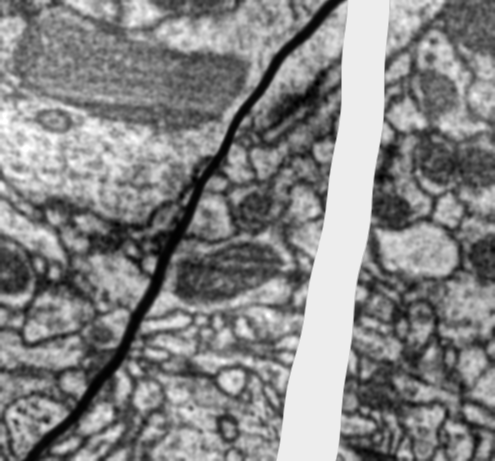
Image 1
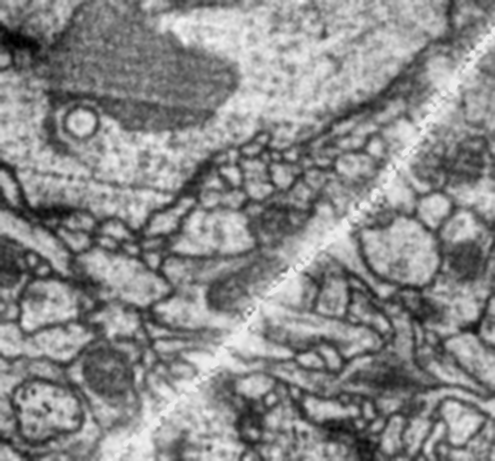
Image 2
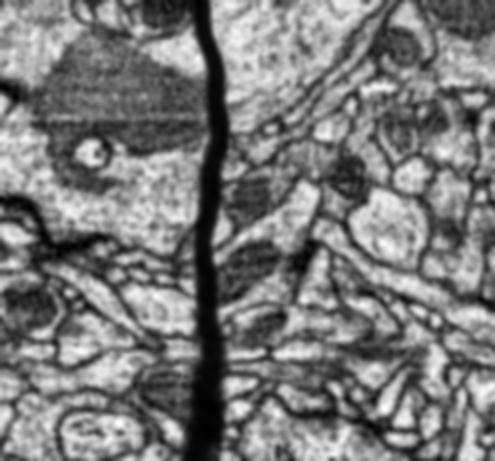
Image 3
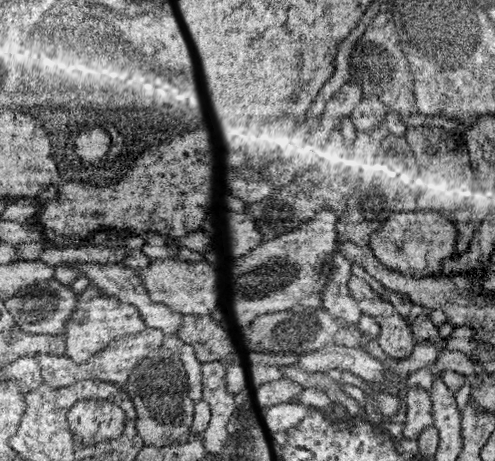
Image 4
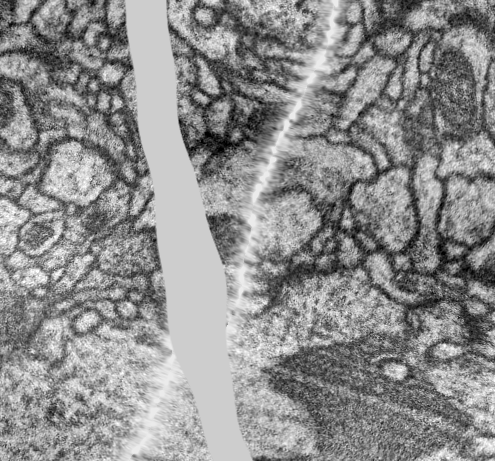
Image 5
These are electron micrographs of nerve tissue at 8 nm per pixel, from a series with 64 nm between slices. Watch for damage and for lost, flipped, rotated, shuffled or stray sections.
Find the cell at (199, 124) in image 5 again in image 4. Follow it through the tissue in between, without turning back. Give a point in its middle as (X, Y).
(395, 337)

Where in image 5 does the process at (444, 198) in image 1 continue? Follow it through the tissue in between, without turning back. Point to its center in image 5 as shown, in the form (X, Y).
(42, 203)

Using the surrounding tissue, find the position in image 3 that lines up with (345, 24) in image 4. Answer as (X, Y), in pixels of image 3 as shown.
(359, 11)

